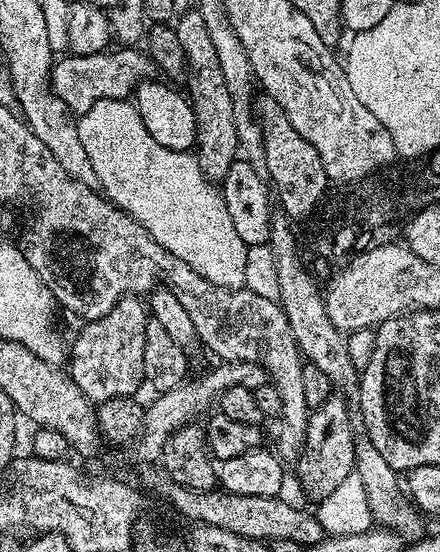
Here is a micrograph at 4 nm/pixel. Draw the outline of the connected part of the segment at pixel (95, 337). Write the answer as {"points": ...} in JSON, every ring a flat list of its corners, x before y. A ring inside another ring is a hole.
{"points":[[139,299,120,300,110,314,87,321,84,329,77,334,72,348,70,344,70,375,78,390,82,390,90,401,103,402,123,396,132,398,137,395,140,384,145,383,142,350,146,346,146,326,150,316,145,305,141,301,140,305,136,300]]}

